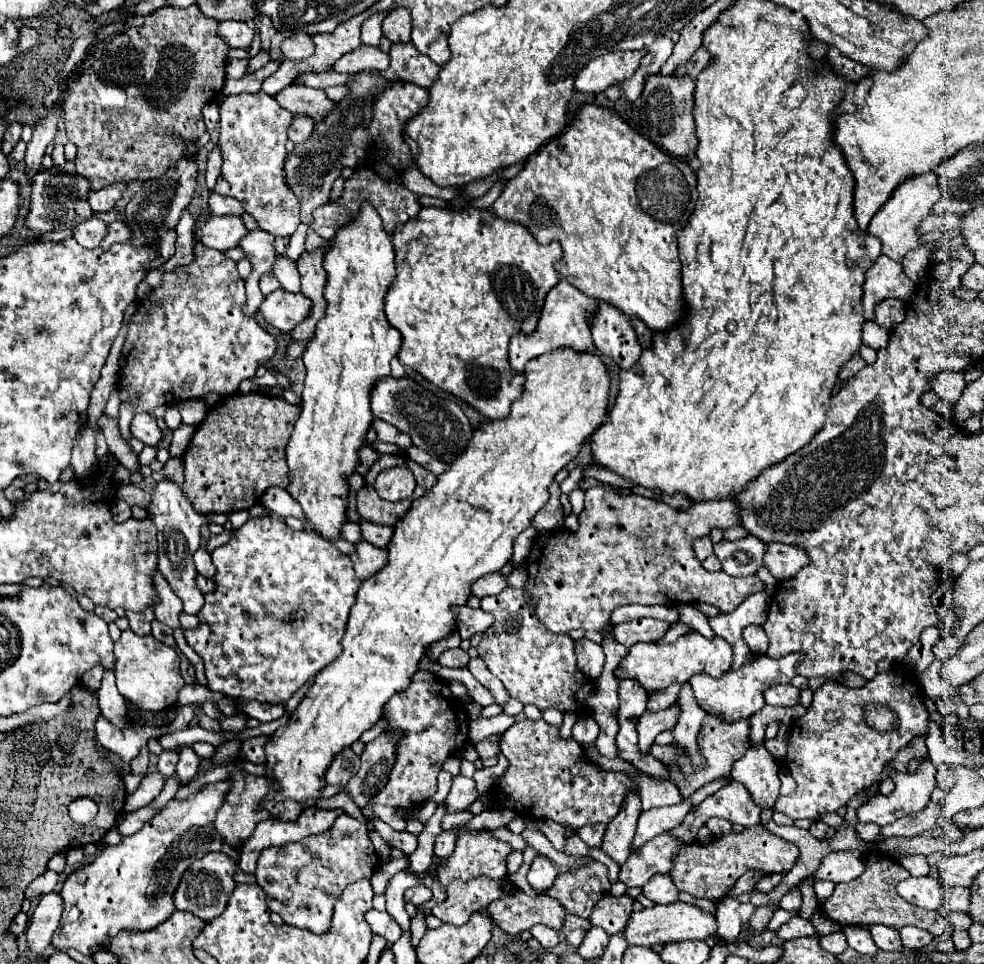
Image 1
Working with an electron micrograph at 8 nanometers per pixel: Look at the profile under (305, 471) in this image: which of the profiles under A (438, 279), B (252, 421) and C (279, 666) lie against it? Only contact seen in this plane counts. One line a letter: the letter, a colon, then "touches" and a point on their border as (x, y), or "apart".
A: touches (386, 294)
B: touches (286, 444)
C: touches (320, 535)

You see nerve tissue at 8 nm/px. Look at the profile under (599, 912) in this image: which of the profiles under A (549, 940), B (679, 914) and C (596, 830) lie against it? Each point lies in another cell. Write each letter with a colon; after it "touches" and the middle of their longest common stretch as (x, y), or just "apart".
A: apart
B: touches (626, 921)
C: apart

